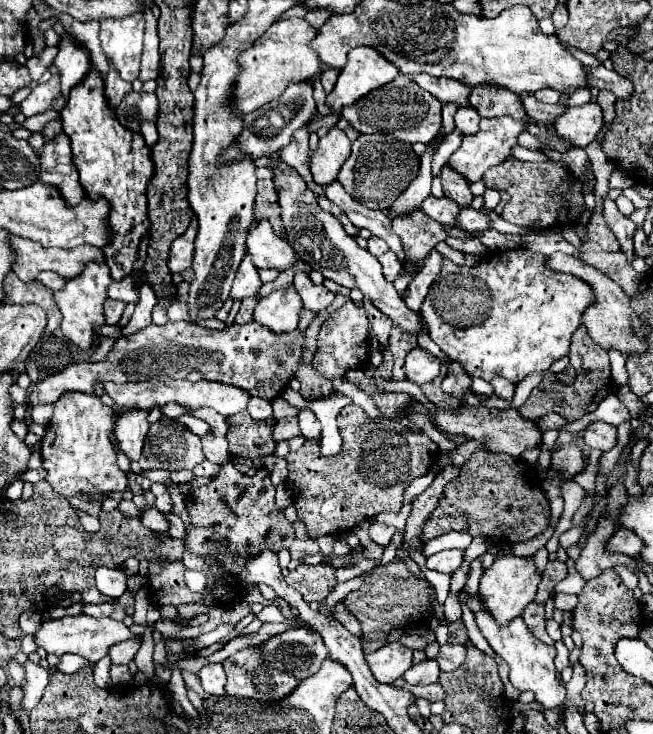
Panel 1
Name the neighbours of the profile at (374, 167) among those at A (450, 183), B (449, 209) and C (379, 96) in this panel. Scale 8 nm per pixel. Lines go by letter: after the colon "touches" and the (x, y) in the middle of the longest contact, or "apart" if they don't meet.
A: apart
B: apart
C: touches (388, 135)

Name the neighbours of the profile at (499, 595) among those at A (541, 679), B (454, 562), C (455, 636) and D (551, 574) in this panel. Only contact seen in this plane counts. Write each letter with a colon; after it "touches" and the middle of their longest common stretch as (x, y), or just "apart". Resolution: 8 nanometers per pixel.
A: touches (493, 616)
B: apart
C: apart
D: touches (537, 587)

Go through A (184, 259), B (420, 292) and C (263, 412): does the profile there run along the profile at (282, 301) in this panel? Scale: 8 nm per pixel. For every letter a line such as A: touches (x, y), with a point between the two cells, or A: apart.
A: apart
B: apart
C: apart

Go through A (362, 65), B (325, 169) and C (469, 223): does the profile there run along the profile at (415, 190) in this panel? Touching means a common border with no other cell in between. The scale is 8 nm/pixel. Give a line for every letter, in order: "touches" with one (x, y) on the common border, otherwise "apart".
A: apart
B: apart
C: apart

